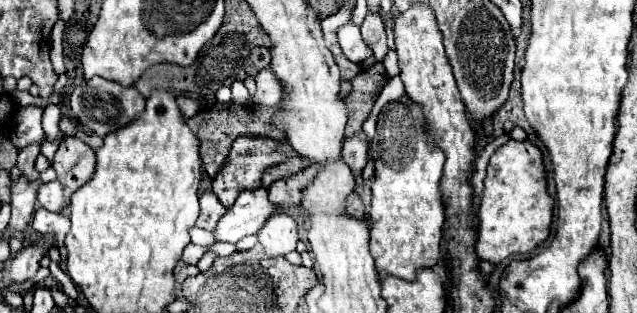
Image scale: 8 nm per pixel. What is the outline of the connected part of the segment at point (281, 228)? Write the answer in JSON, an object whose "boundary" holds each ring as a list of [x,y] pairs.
{"boundary":[[[276,212],[268,218],[266,226],[258,232],[260,244],[270,256],[286,256],[296,250],[298,242],[298,224],[292,216],[284,212]]]}

